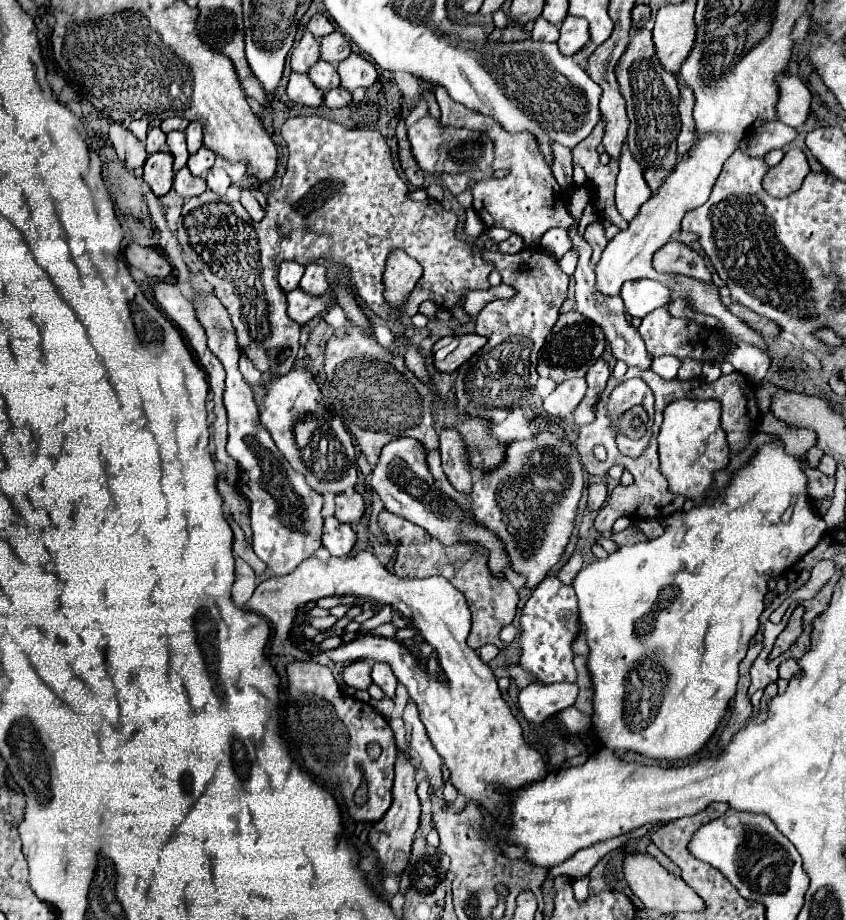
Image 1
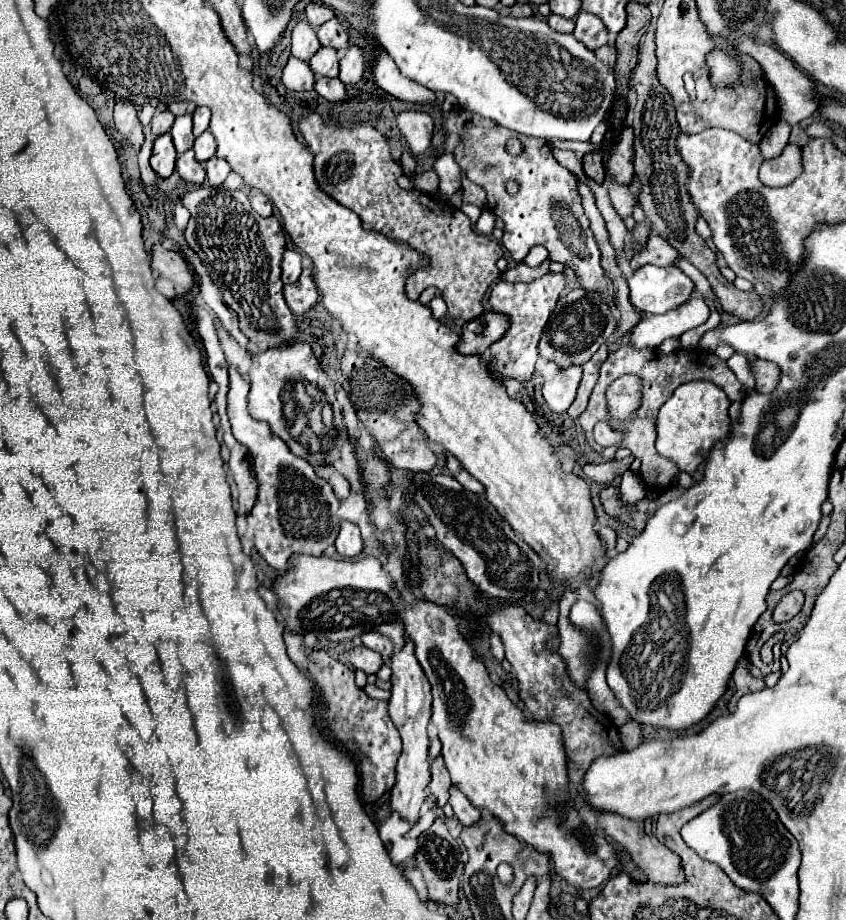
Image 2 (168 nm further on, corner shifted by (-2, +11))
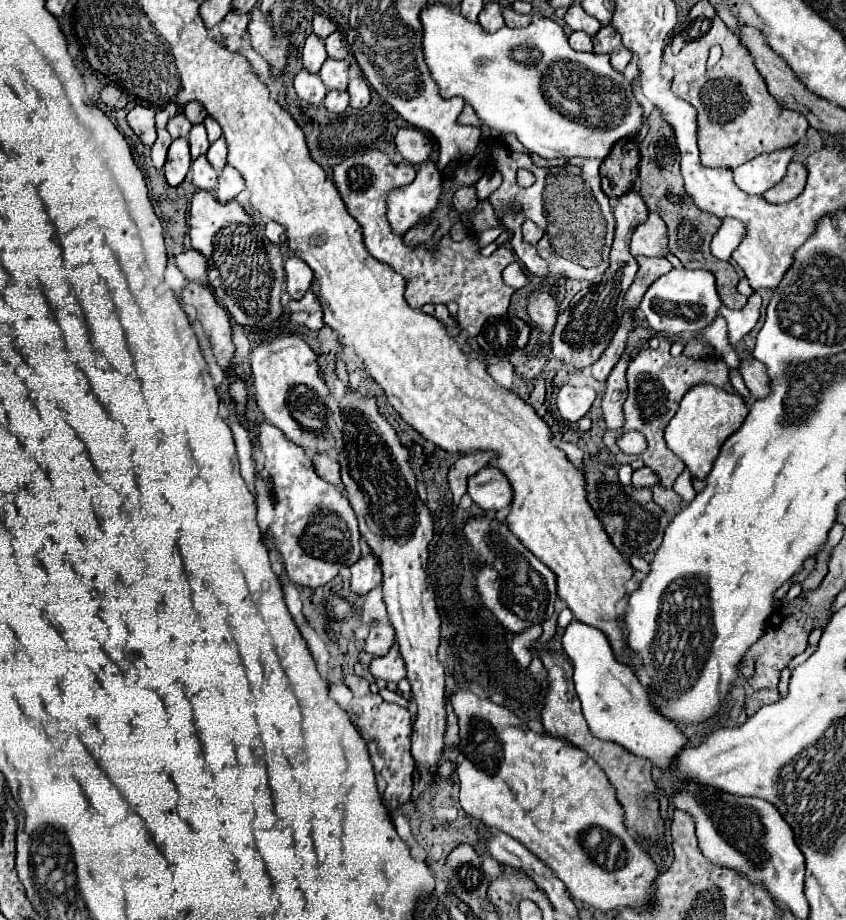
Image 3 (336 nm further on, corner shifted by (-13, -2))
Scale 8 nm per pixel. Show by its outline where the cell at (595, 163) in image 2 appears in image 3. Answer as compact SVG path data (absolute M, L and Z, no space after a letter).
M620 140L600 168L602 190L606 196L622 196L634 188L638 178L640 152L632 140Z

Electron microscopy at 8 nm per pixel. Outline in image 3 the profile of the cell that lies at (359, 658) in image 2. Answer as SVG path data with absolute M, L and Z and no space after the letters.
M394 644L386 656L374 658L370 664L370 672L374 678L382 678L386 682L400 682L406 676L406 668L398 644Z

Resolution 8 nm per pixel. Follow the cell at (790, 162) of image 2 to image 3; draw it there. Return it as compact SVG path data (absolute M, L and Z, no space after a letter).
M792 162L788 166L782 182L778 182L770 190L766 190L764 198L770 204L786 204L786 202L794 200L804 190L804 186L806 186L806 168L800 162Z

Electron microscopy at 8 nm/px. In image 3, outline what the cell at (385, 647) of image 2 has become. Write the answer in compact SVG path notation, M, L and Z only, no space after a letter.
M374 622L364 640L364 650L374 656L384 656L394 644L394 628L388 622Z

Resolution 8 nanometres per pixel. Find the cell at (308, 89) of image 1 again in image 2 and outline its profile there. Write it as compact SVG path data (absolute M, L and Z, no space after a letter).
M289 57L285 69L283 69L283 85L293 91L313 91L315 75L307 61L301 61L297 57Z

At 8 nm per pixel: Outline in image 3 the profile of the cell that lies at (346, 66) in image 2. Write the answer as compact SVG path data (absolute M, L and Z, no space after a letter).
M364 78L350 80L348 94L350 94L350 108L364 108L370 102L370 88Z

